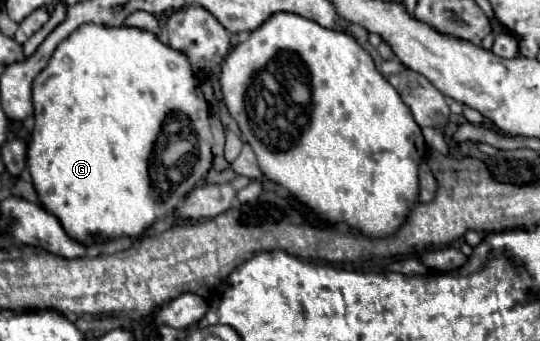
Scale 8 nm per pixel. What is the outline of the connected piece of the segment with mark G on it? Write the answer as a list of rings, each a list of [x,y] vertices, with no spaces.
[[[85,23],[77,31],[73,31],[65,41],[59,43],[47,67],[33,81],[33,105],[35,105],[35,129],[29,143],[27,165],[33,177],[35,191],[47,211],[53,211],[61,225],[69,235],[77,235],[77,239],[85,239],[89,231],[97,231],[97,235],[105,235],[105,239],[117,239],[123,235],[139,237],[141,231],[151,225],[157,217],[171,213],[181,199],[207,175],[213,163],[211,143],[213,135],[209,129],[209,103],[201,93],[199,81],[193,75],[189,57],[157,39],[157,35],[137,29],[137,27],[109,27]]]

